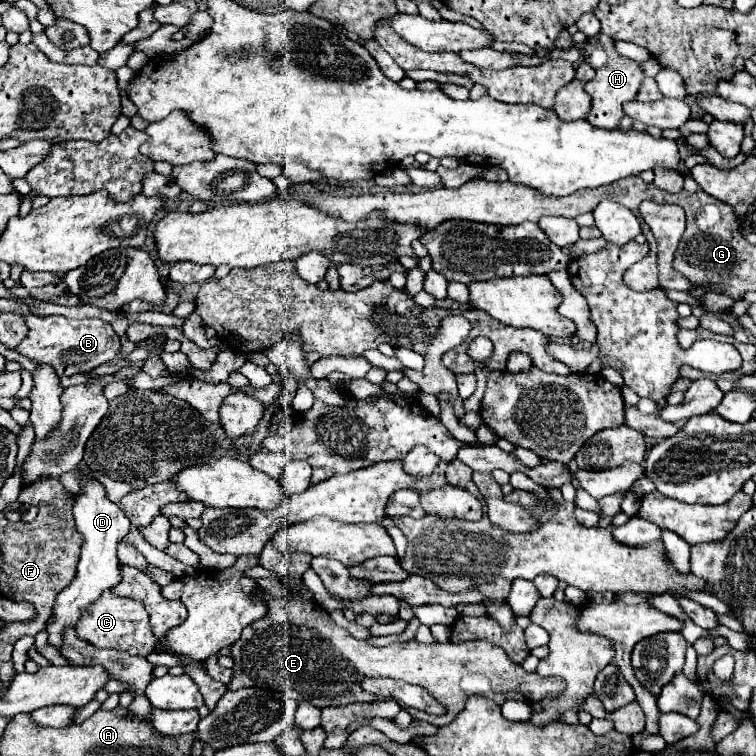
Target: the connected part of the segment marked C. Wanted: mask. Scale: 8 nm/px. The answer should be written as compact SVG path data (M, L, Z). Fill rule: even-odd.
M106 590L88 610L84 610L80 622L76 624L76 634L96 648L124 650L132 656L148 656L156 648L156 636L148 624L148 612L144 606L130 598L120 598Z

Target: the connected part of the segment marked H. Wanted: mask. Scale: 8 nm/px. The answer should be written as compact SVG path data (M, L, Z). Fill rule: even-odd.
M596 34L594 38L588 38L588 40L586 40L586 50L588 50L588 62L590 62L590 64L594 66L594 70L596 70L596 76L584 86L584 90L586 90L586 92L590 94L590 98L592 98L592 108L590 108L588 116L586 116L586 120L588 120L592 126L596 126L596 128L616 130L616 128L620 126L622 116L624 116L622 104L636 98L638 88L640 88L640 82L644 80L642 68L640 68L638 62L620 56L620 54L614 50L614 40L608 38L606 34ZM592 54L596 54L594 58L604 56L604 60L600 62L600 66L596 66L598 62L592 60Z

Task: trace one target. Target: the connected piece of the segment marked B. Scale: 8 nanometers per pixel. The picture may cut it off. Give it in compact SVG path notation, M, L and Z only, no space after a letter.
M23 314L28 327L26 338L14 348L16 352L28 356L36 364L48 364L58 376L72 376L78 372L88 372L108 360L112 360L120 350L122 342L112 326L104 320L68 320L64 316L35 316Z

